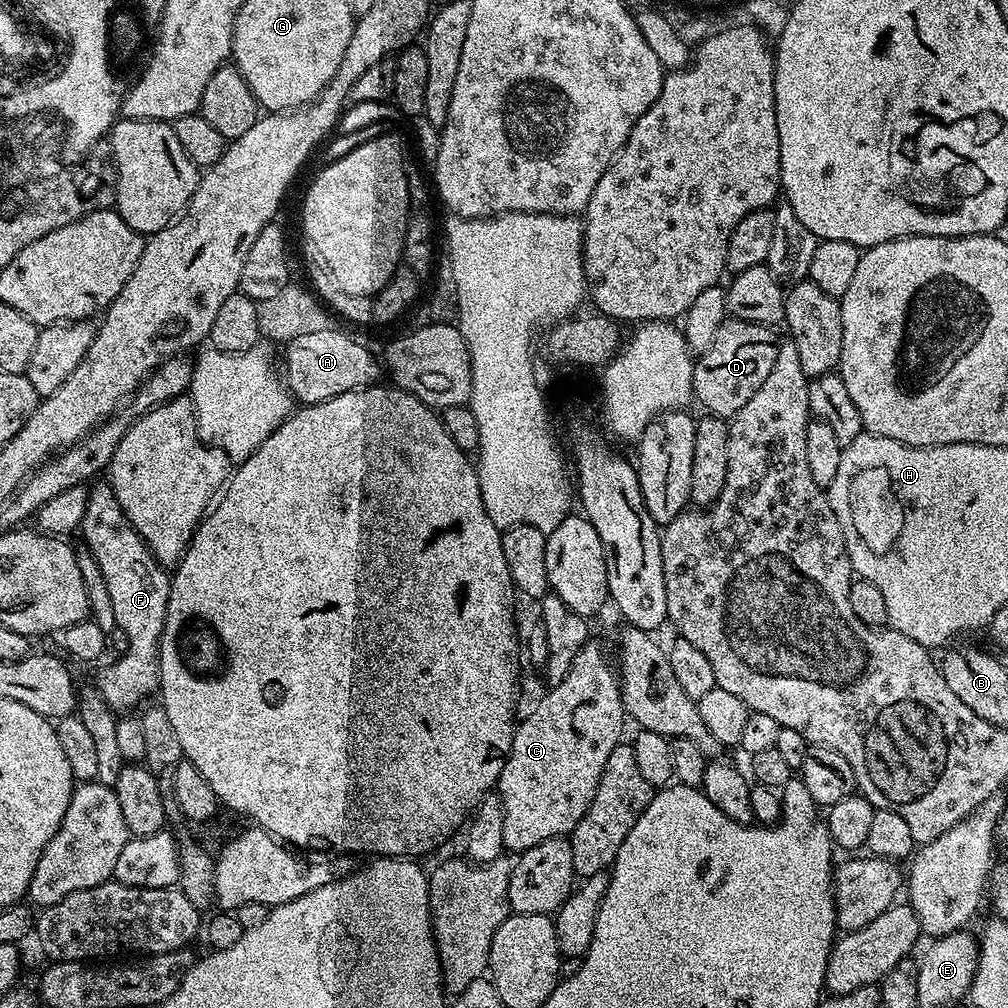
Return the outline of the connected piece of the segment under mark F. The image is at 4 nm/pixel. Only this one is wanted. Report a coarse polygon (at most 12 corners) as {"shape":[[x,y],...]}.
{"shape":[[111,487],[78,532],[130,650],[101,674],[112,709],[160,687],[170,576]]}

